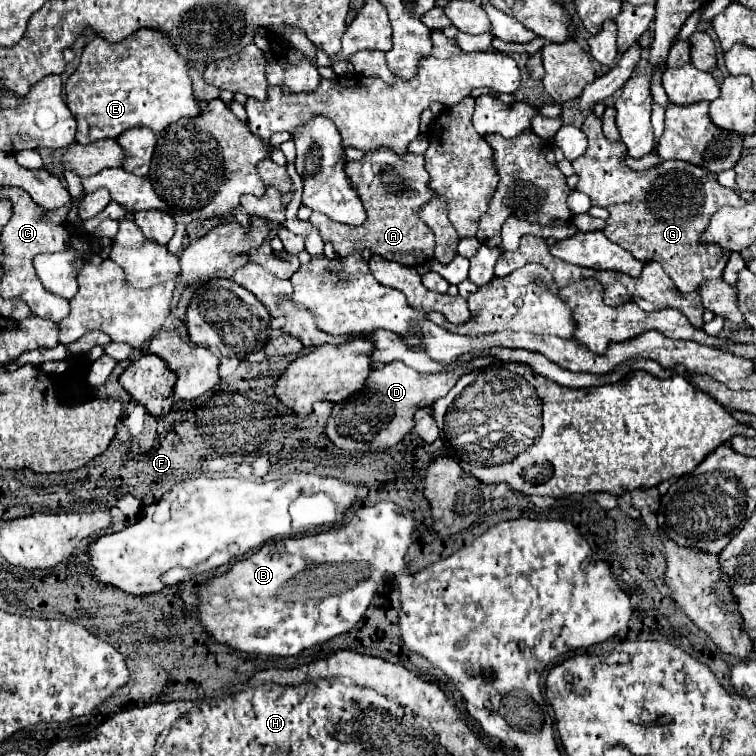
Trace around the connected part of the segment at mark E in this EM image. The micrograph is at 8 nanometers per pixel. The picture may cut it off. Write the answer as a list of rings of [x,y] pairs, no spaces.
[[[137,30],[131,36],[119,40],[117,44],[109,44],[105,38],[95,36],[81,54],[81,62],[77,70],[65,84],[67,106],[77,120],[77,142],[89,144],[103,138],[117,138],[121,132],[137,126],[151,128],[153,132],[161,132],[169,124],[175,124],[179,118],[195,118],[199,116],[199,102],[191,88],[187,58],[175,52],[175,44],[171,44],[169,36],[159,30]]]

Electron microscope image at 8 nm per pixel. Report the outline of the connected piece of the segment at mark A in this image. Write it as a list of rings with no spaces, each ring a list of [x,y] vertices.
[[[379,148],[375,152],[367,152],[361,160],[347,162],[345,170],[353,188],[363,200],[367,220],[363,226],[354,227],[313,212],[309,221],[319,230],[323,241],[331,242],[339,256],[349,256],[355,252],[355,248],[369,248],[373,254],[405,266],[427,264],[433,258],[435,236],[419,218],[419,208],[433,198],[433,192],[429,188],[429,174],[425,170],[425,158],[409,152],[405,156],[397,156],[389,148]]]

